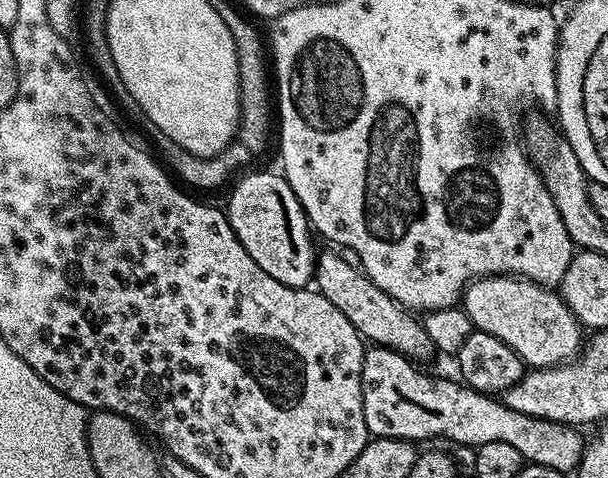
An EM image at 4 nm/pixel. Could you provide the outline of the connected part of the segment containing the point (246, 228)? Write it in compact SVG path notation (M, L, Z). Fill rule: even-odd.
M256 171L253 175L243 175L235 180L236 188L228 199L228 207L226 206L228 220L238 241L242 241L242 249L246 249L246 253L250 253L250 257L254 257L254 261L258 261L258 265L262 265L262 269L266 269L266 273L274 277L274 281L282 281L282 285L291 287L307 288L316 274L318 247L312 244L314 232L294 189L290 189L283 174L277 172L276 175L272 171Z

